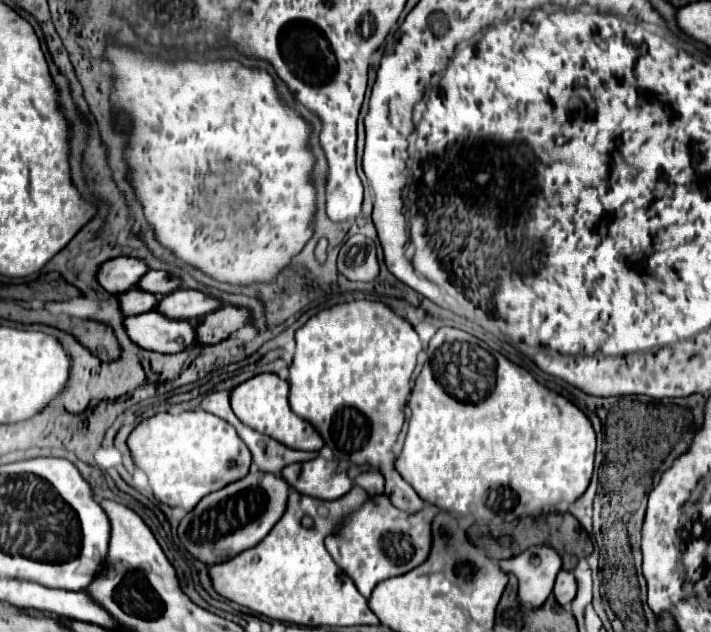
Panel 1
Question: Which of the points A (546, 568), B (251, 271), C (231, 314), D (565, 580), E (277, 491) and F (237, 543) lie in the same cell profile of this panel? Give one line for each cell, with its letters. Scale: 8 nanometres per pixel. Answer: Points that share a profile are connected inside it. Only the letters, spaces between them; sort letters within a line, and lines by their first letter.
A
B
C
D
E F

